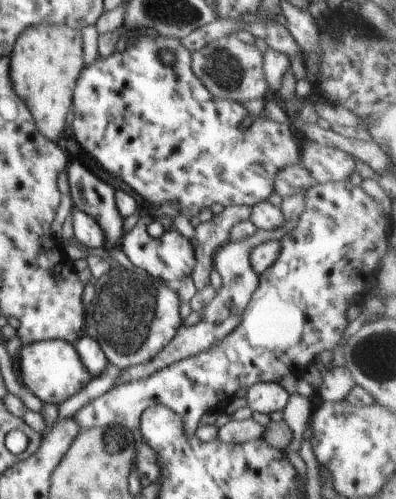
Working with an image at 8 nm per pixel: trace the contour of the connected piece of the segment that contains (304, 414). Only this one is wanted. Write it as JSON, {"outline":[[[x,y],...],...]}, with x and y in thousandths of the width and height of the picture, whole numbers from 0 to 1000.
{"outline":[[[755,788],[732,790],[732,798],[715,818],[715,840],[737,862],[737,886],[727,896],[737,904],[755,902],[765,882],[765,868],[788,834],[788,812],[778,796]]]}

